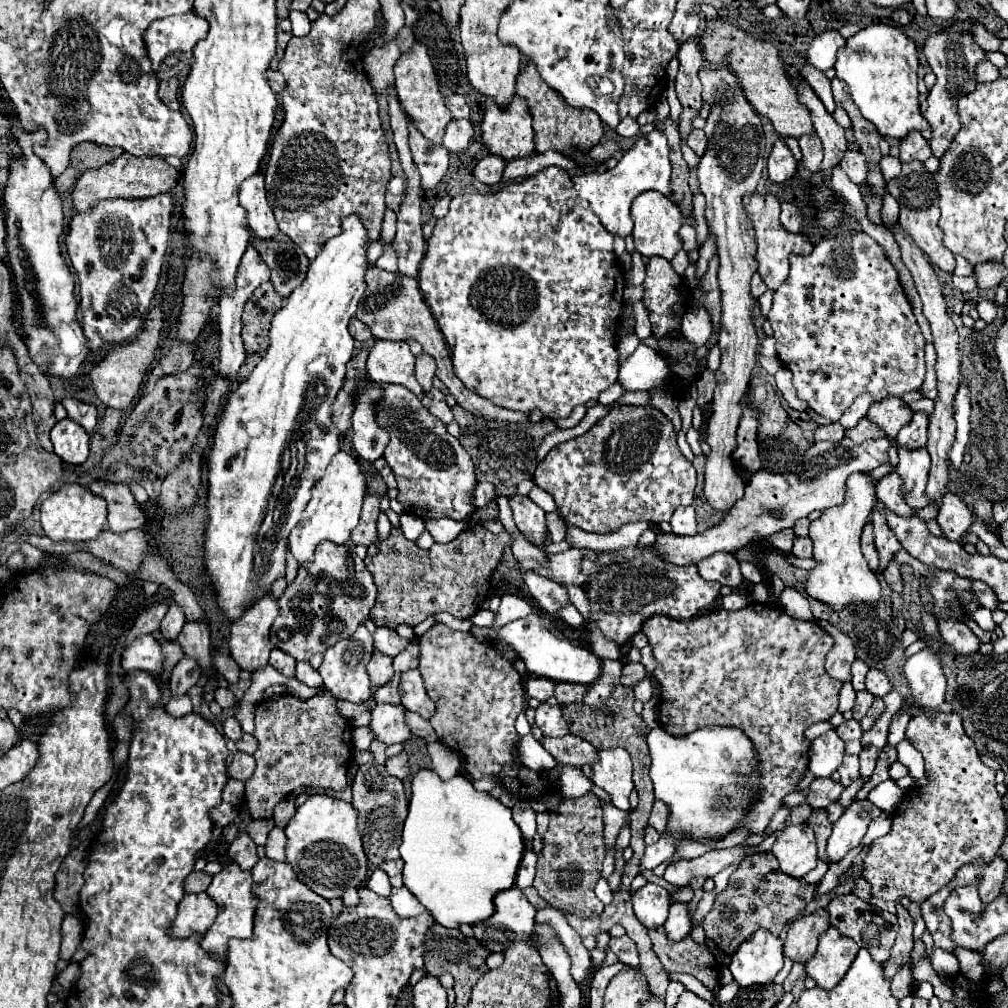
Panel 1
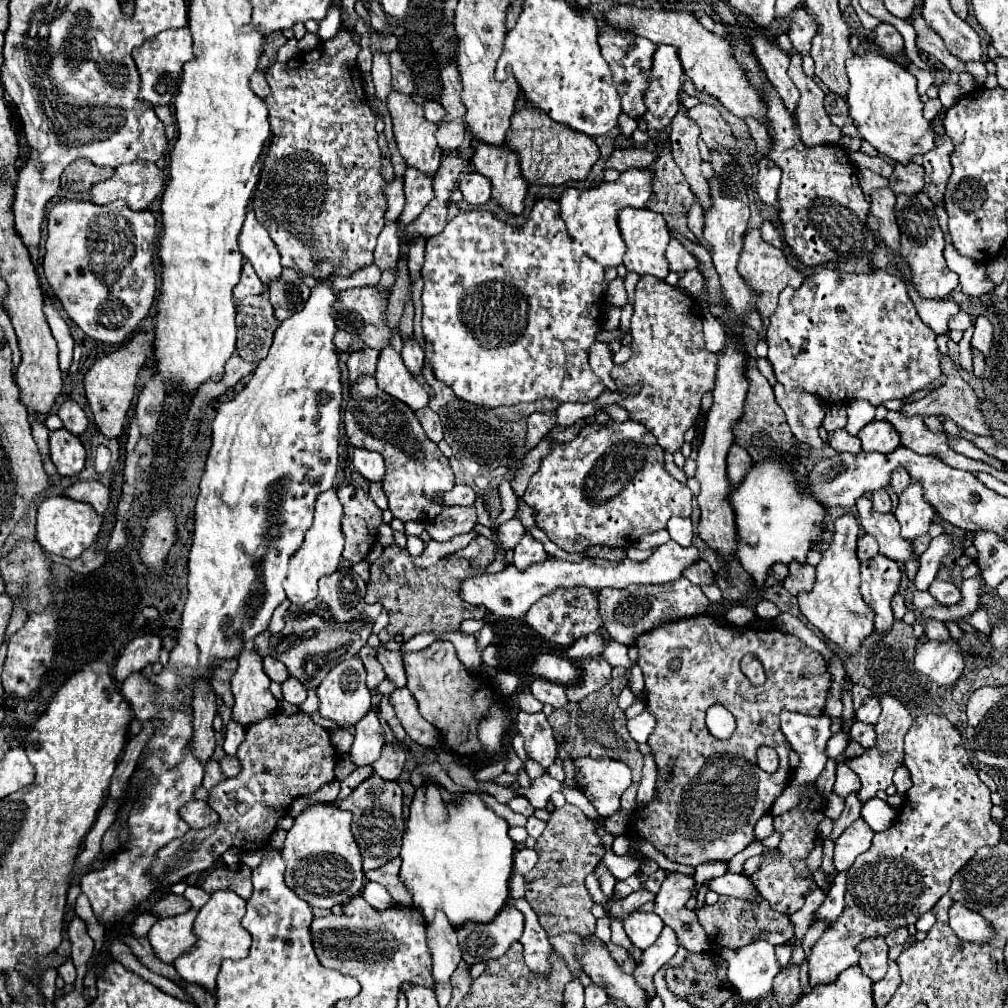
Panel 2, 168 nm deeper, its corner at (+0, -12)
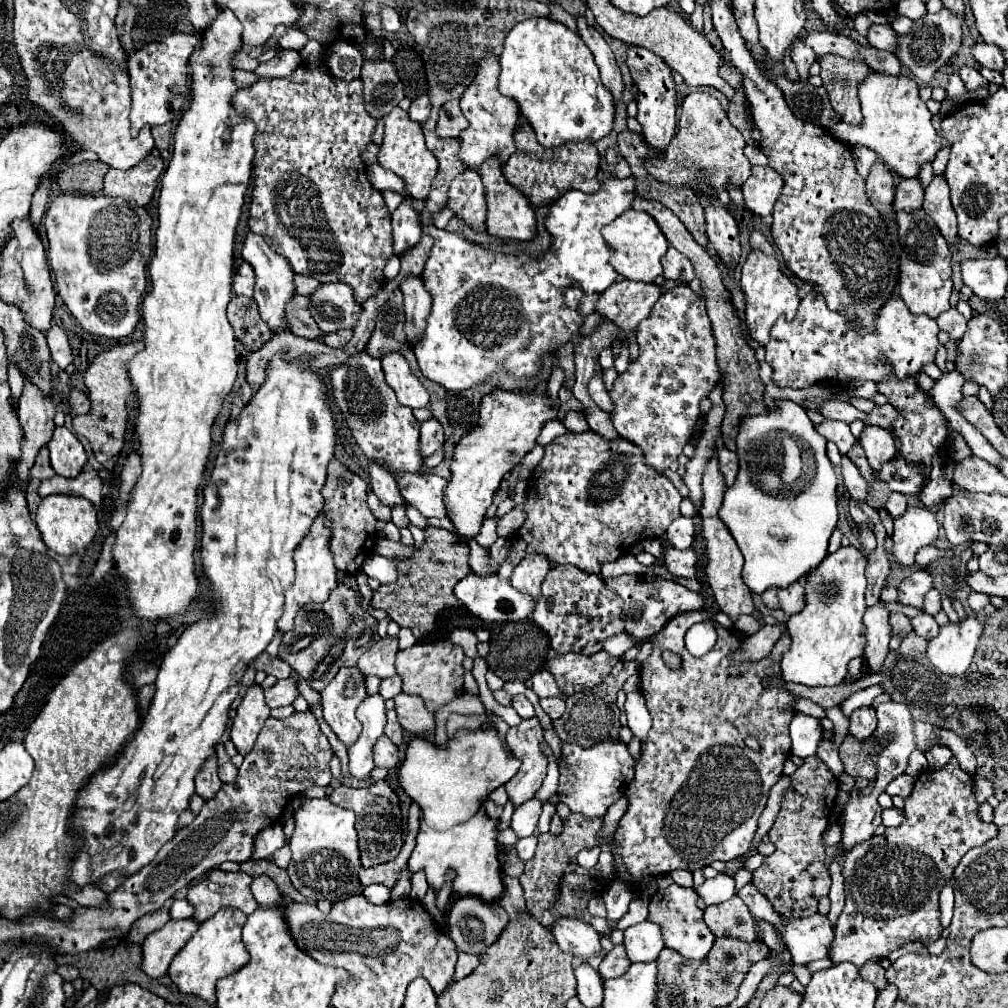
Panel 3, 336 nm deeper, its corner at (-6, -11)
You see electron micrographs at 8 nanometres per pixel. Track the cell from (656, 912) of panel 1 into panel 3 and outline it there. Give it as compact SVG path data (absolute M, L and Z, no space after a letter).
M641 921L625 931L625 947L627 957L633 963L655 961L665 947L663 933L659 933L659 925L653 925L651 921Z

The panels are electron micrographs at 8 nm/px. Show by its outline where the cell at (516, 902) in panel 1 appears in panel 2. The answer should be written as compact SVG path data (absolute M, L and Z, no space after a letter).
M505 904L497 916L487 922L465 922L455 928L461 958L467 964L487 962L489 958L497 958L509 950L509 946L519 940L523 926L523 914Z

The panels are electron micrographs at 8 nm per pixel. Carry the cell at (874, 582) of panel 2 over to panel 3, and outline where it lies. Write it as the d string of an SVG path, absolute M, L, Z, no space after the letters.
M885 601L867 607L863 623L867 627L867 651L865 651L867 671L877 673L883 665L891 641L891 623L889 623L889 611L885 607Z

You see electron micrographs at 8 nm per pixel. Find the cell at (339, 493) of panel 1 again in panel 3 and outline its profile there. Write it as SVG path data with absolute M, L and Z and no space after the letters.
M321 513L313 521L313 527L311 527L309 535L303 539L303 543L295 551L297 577L295 577L295 583L291 585L291 589L285 593L285 613L279 619L277 631L281 631L281 633L291 631L293 629L293 619L295 619L295 613L299 611L299 607L303 607L307 603L323 603L323 601L327 601L329 591L337 587L337 569L335 569L335 561L333 561L333 553L331 553L329 541L331 541L331 521L327 519L325 513Z

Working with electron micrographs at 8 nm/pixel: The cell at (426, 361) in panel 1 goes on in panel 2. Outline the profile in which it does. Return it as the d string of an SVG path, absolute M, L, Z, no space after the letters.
M415 336L409 338L409 342L403 344L403 362L405 366L413 372L413 374L419 374L421 368L423 368L423 348L419 346L419 342L415 340Z

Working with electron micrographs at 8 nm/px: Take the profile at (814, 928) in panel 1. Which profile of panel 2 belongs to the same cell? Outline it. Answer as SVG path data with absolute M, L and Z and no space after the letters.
M799 966L783 968L777 978L773 978L773 1000L779 1006L791 1006L801 996L801 984L799 984Z

